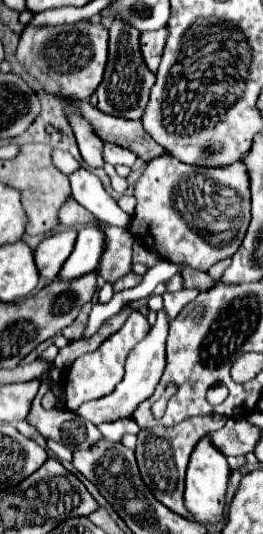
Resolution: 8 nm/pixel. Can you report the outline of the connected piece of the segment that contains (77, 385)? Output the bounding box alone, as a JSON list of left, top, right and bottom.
[64,310,150,410]

